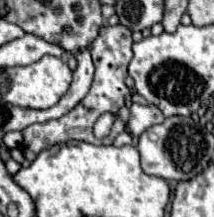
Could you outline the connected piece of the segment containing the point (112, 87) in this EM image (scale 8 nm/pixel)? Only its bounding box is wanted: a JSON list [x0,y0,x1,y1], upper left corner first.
[23,25,133,161]

